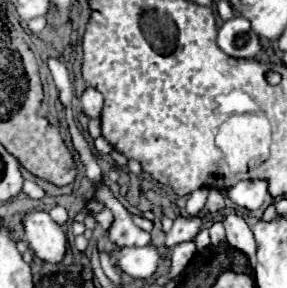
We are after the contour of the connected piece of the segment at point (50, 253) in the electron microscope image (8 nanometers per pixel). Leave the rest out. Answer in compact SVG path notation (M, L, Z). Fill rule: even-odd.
M30 210L22 214L24 224L24 240L28 248L44 262L58 264L66 252L66 234L62 226L58 226L48 212Z

